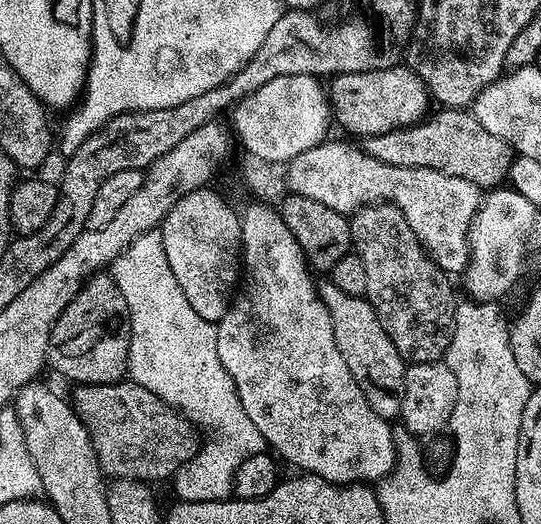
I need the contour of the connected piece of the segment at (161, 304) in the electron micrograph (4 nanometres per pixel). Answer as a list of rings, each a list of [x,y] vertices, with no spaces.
[[[162,231],[141,234],[115,259],[109,271],[125,298],[131,321],[127,376],[182,412],[202,431],[204,428],[211,432],[215,439],[215,444],[200,447],[194,460],[175,471],[173,483],[178,499],[188,504],[228,499],[235,486],[237,466],[245,458],[264,451],[265,441],[261,430],[245,414],[233,378],[221,366],[216,325],[205,322],[189,306],[181,286],[177,286],[169,258],[165,258]]]

